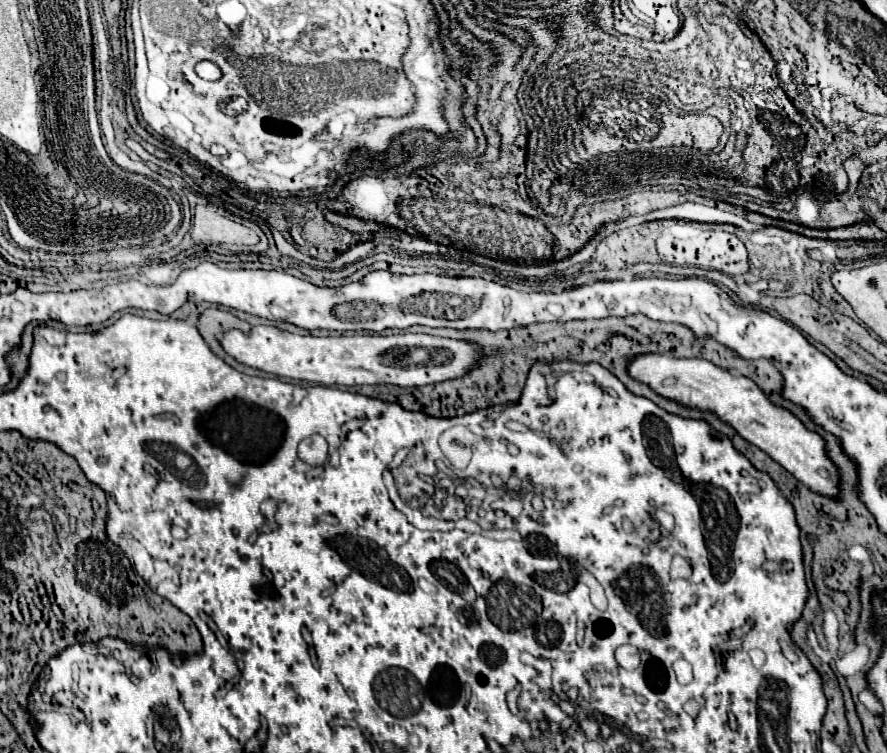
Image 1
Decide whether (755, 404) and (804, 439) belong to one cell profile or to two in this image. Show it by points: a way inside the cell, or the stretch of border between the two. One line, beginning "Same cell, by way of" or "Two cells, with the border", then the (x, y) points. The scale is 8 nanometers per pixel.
Same cell, by way of (772, 418)

